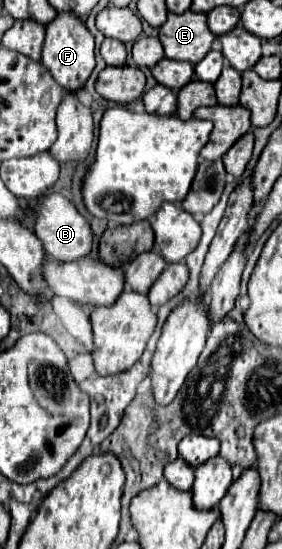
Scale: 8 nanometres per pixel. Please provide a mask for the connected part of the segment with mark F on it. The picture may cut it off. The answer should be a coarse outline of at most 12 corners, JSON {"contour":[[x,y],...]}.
{"contour":[[83,20],[45,28],[41,64],[65,92],[83,90],[95,40]]}

